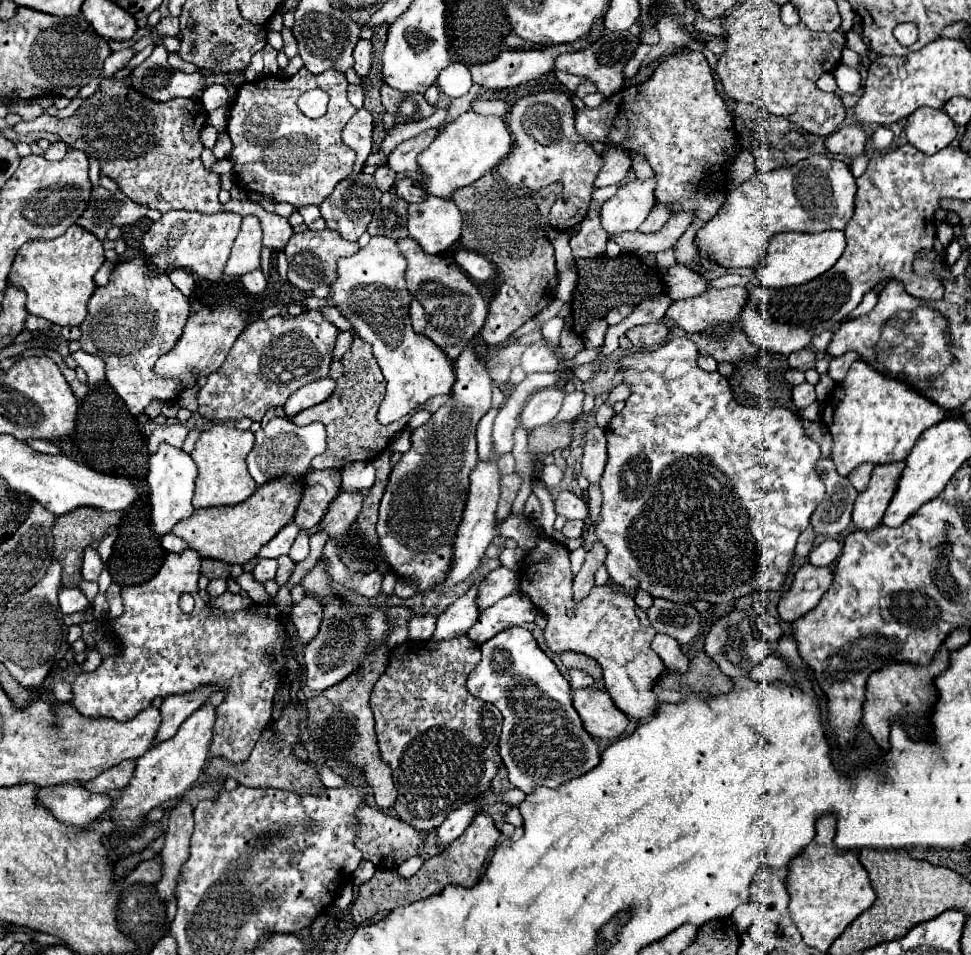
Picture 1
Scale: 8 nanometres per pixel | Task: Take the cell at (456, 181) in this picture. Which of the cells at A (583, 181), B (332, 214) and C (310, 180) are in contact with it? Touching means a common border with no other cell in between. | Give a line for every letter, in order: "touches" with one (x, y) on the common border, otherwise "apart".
A: touches (511, 145)
B: apart
C: apart

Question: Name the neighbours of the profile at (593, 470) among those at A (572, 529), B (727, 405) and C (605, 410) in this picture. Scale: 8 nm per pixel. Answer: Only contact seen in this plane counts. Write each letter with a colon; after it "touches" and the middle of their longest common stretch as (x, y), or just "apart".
A: apart
B: touches (606, 455)
C: touches (599, 426)

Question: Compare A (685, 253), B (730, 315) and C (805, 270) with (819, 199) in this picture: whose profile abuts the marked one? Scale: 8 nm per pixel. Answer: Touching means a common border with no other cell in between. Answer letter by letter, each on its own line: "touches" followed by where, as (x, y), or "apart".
A: touches (697, 245)
B: apart
C: touches (797, 232)

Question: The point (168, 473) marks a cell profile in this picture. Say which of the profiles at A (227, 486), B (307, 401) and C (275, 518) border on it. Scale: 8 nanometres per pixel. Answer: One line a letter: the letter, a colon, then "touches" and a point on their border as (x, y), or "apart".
A: touches (194, 480)
B: apart
C: touches (181, 520)

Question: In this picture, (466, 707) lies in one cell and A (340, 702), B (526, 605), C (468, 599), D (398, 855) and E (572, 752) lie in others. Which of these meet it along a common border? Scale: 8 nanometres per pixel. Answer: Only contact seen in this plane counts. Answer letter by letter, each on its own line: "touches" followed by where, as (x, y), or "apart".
A: touches (376, 733)
B: touches (472, 640)
C: touches (447, 638)
D: touches (411, 825)
E: touches (488, 703)

